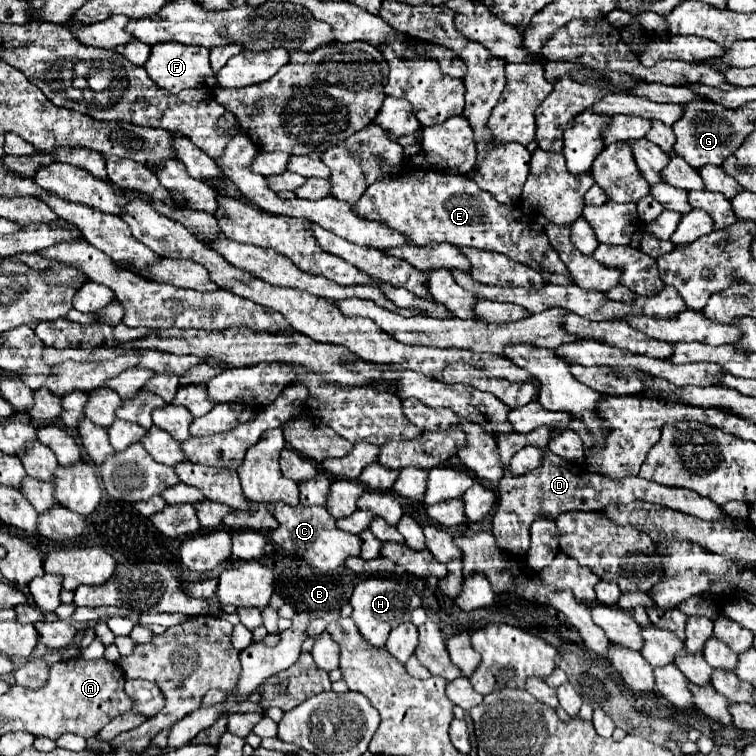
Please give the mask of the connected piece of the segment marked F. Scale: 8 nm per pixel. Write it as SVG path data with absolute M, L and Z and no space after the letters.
M159 42L151 48L151 56L145 62L145 70L149 78L165 88L169 94L177 94L185 88L207 88L213 90L217 86L215 74L209 64L209 50L199 48L199 46L185 46L179 42Z

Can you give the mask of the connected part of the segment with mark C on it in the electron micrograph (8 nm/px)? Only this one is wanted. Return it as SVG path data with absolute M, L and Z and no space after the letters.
M275 504L275 514L279 522L277 530L269 532L269 538L277 542L283 550L299 556L305 564L309 564L315 570L331 572L339 568L349 556L361 554L361 538L349 532L343 532L337 528L335 518L323 508L323 506L289 506L289 504Z

